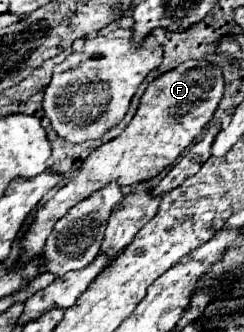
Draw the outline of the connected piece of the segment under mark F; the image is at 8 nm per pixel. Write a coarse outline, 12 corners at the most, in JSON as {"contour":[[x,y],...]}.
{"contour":[[218,64],[152,80],[120,136],[36,214],[20,264],[58,218],[110,182],[154,178],[202,134],[224,92]]}

